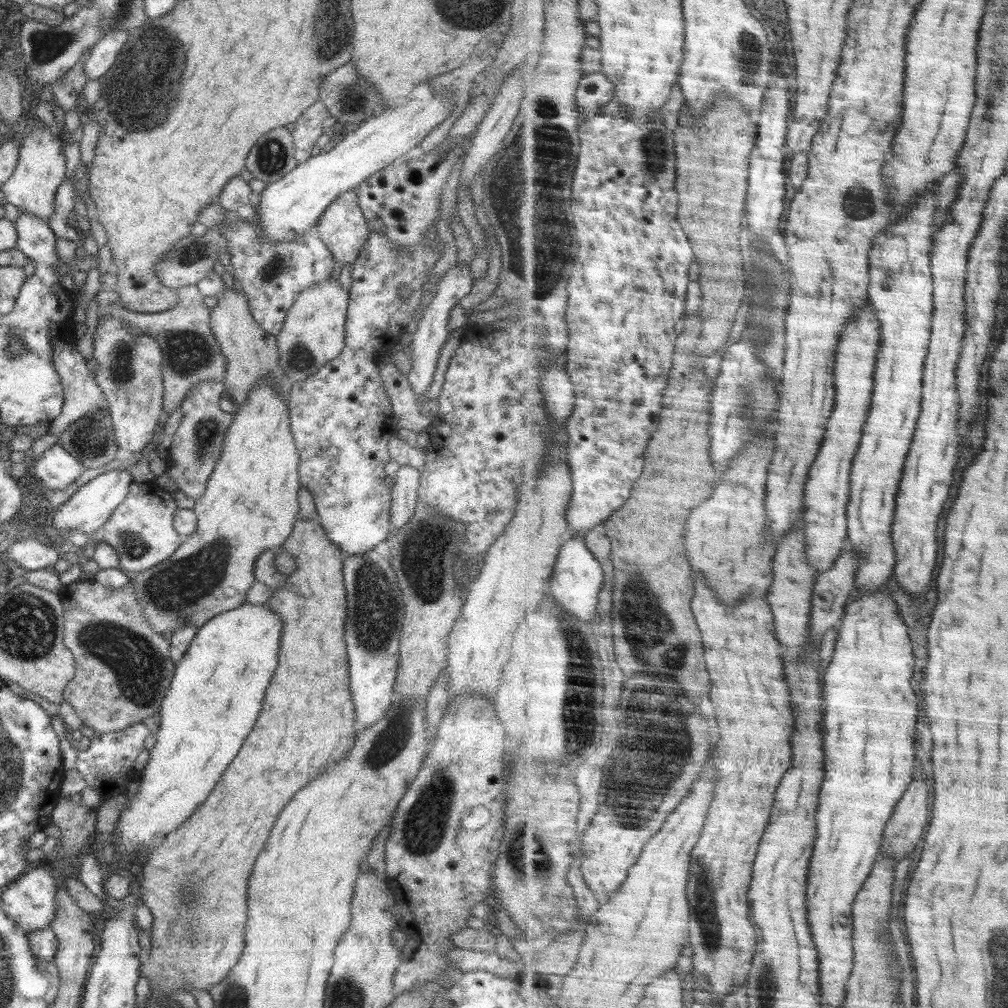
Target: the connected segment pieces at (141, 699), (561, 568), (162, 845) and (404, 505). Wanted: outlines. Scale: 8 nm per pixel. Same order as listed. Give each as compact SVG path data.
M78 580L67 585L62 585L57 595L62 600L61 603L64 608L64 644L66 644L66 648L70 648L75 660L75 675L64 689L63 700L73 706L83 725L90 726L95 732L118 732L132 726L134 723L142 723L146 718L159 712L162 699L166 696L166 691L169 690L172 677L175 674L175 664L170 656L170 642L161 634L154 632L153 628L148 624L146 617L142 614L142 608L134 592L134 585L129 582L125 587L111 589L98 584L94 580Z
M586 535L572 536L566 541L561 550L549 591L568 612L578 614L578 617L592 625L594 622L598 624L599 621L597 610L600 604L600 592L604 588L606 578L604 565L589 547Z
M299 516L298 520L294 523L294 528L290 533L290 536L283 542L282 548L288 554L291 554L295 558L295 563L297 564L297 569L288 575L285 583L278 588L275 588L274 593L269 596L269 599L263 603L263 605L278 613L282 621L282 636L280 636L280 648L278 654L278 668L276 668L276 674L270 682L270 688L266 690L266 698L264 698L264 704L262 704L262 712L260 712L260 718L254 726L254 732L250 732L250 736L246 738L246 742L242 744L238 756L232 760L232 768L226 768L222 773L220 779L216 783L211 793L208 795L208 800L205 800L196 811L192 813L192 816L180 825L178 829L174 832L164 836L164 839L160 839L156 842L154 848L146 854L146 857L142 863L143 865L143 876L144 881L139 883L139 896L143 903L151 910L153 916L153 927L151 929L151 950L148 952L147 956L142 959L141 965L143 972L146 976L150 977L151 993L154 997L162 999L163 1004L166 1005L166 1000L170 999L168 996L171 992L176 990L183 990L184 986L193 986L198 989L204 988L209 992L210 986L216 984L218 980L226 978L228 976L228 970L238 962L240 954L242 954L242 948L244 948L244 928L246 928L246 884L248 884L248 878L250 878L250 870L252 870L252 864L258 856L258 852L264 848L266 840L268 840L278 818L278 812L288 804L290 796L294 796L294 792L298 792L298 788L302 788L302 784L306 784L308 780L312 780L314 776L318 776L322 772L322 768L326 768L328 764L332 762L338 762L342 760L342 756L346 756L348 751L354 746L354 740L356 740L356 720L357 712L354 710L355 706L350 700L350 686L348 686L348 660L346 660L346 644L344 644L344 622L346 622L347 616L347 600L345 584L343 583L343 560L345 554L338 548L337 544L334 544L329 536L324 532L324 529L319 525L317 520L302 519Z
M408 464L402 466L392 478L394 481L394 487L391 489L391 523L393 524L393 530L390 532L390 537L412 518L419 500L417 493L419 481L422 479L420 470L416 470Z

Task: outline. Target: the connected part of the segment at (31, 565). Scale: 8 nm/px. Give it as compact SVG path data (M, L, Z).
M29 535L21 537L20 540L18 540L17 536L17 541L11 544L7 548L7 551L8 553L5 556L5 559L14 560L16 564L20 564L26 571L35 571L46 568L51 570L56 561L61 558L53 547L46 546L42 544L39 539Z

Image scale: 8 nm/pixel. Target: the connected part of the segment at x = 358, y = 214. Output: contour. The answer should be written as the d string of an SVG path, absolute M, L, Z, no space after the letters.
M348 191L339 194L322 213L318 219L315 231L322 242L330 249L338 264L344 266L353 264L357 259L362 245L366 242L369 232L372 231L367 223L366 217L360 208L357 194Z

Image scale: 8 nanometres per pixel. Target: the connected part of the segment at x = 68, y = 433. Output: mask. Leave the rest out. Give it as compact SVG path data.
M103 414L74 421L61 432L58 443L86 469L106 467L120 449L110 415Z

